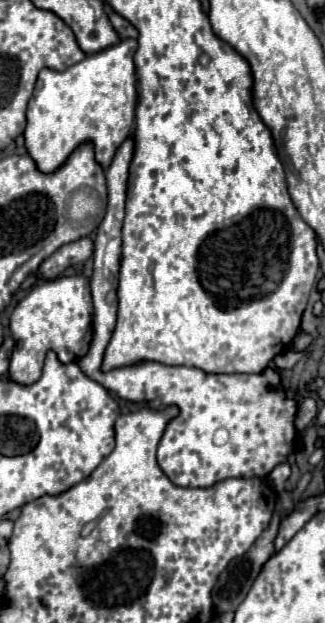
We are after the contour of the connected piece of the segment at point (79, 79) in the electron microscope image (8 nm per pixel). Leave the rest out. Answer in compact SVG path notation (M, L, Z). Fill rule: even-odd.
M120 39L116 45L88 55L84 61L68 67L66 71L50 71L44 69L38 75L34 95L28 103L26 111L26 131L24 131L24 143L28 149L28 155L34 159L36 169L42 173L54 173L58 171L66 159L84 143L92 143L96 149L96 161L108 169L118 147L130 137L134 129L134 109L136 109L136 67L134 67L134 53L136 53L136 41L134 39Z

